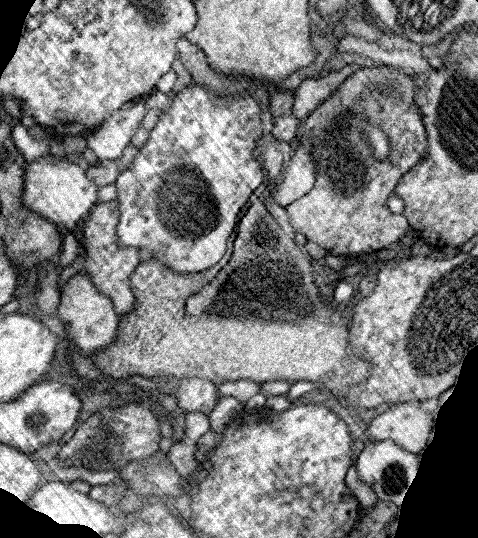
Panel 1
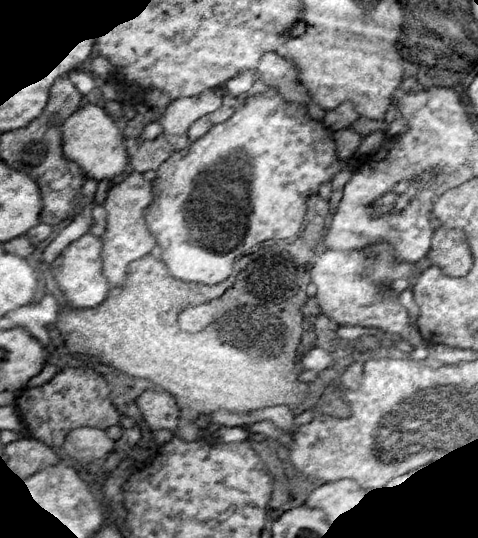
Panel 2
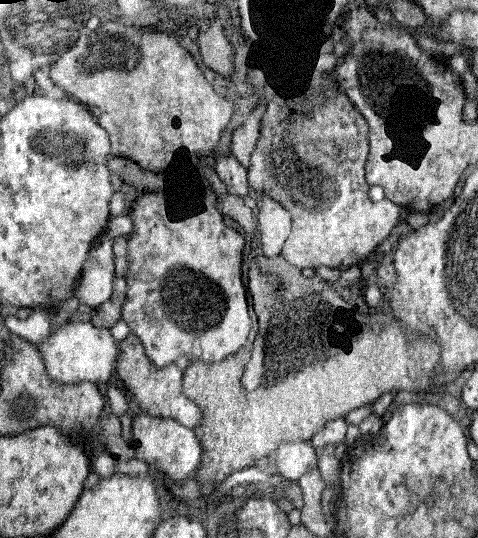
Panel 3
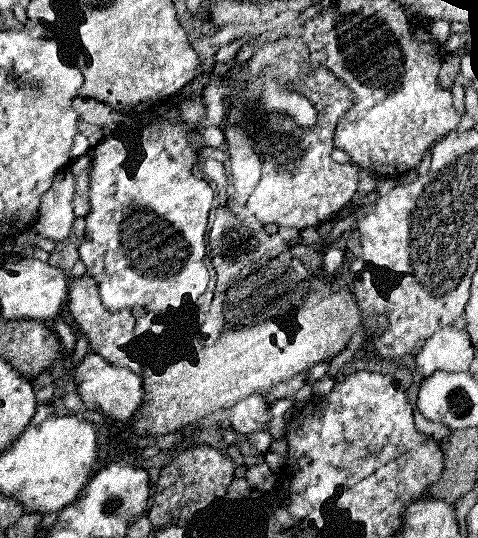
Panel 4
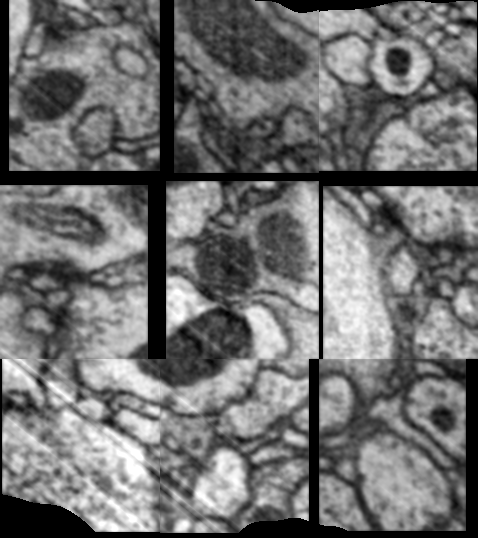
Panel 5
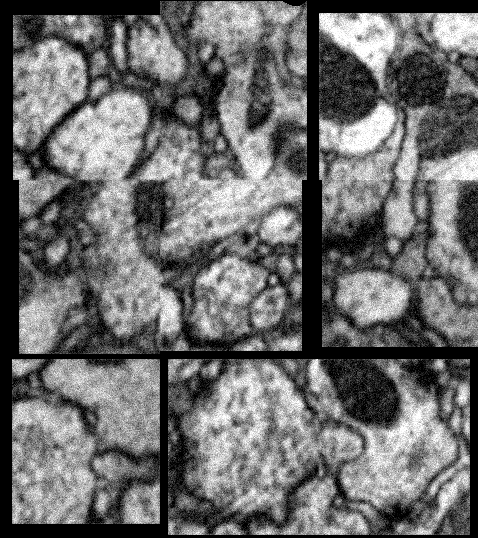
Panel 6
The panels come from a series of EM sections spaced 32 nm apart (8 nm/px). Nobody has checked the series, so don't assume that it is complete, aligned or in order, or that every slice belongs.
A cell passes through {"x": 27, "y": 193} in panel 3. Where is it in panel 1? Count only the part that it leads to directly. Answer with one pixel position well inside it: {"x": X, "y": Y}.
{"x": 114, "y": 36}

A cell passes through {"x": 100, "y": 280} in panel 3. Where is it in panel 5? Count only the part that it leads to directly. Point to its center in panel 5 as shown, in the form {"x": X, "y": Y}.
{"x": 154, "y": 431}

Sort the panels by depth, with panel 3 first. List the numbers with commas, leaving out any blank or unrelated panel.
3, 1, 4, 6, 2, 5

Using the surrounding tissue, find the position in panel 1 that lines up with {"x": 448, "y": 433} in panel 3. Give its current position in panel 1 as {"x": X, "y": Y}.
{"x": 339, "y": 448}

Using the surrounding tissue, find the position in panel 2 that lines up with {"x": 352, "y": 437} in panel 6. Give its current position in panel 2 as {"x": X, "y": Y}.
{"x": 463, "y": 259}

